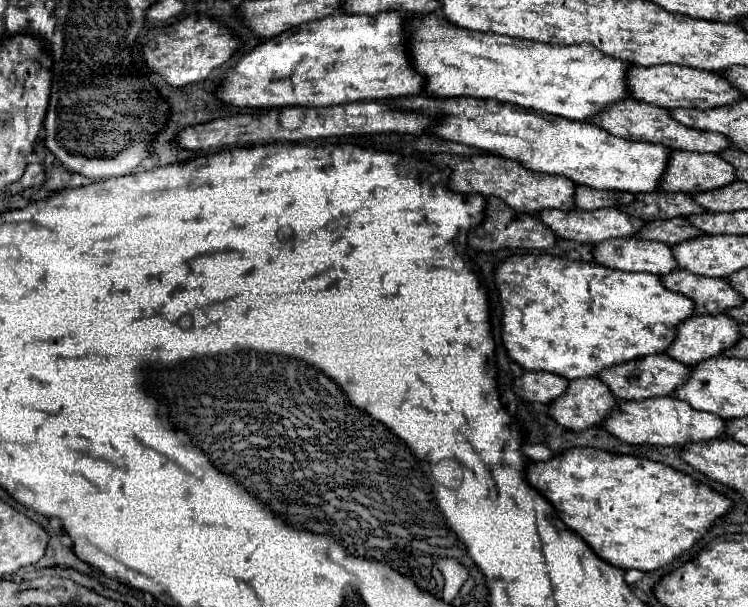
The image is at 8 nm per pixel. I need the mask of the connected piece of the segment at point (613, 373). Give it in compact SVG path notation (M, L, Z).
M654 354L648 358L636 358L632 362L624 362L624 366L612 366L612 370L604 370L604 374L598 374L596 378L602 380L618 400L644 400L674 394L676 386L686 382L688 376L690 368L686 364L680 364L668 358L666 354Z

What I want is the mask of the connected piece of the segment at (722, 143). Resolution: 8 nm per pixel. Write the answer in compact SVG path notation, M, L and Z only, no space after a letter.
M628 98L628 102L618 102L616 106L608 106L608 110L596 114L596 118L592 118L590 122L600 126L600 128L604 128L604 130L608 130L614 136L620 136L620 138L626 138L626 140L644 140L644 142L652 142L652 144L662 144L662 146L672 148L672 150L720 152L720 150L732 146L722 134L702 132L702 130L694 130L694 128L682 126L680 122L670 118L668 110L652 106L652 104L636 102L632 98Z

